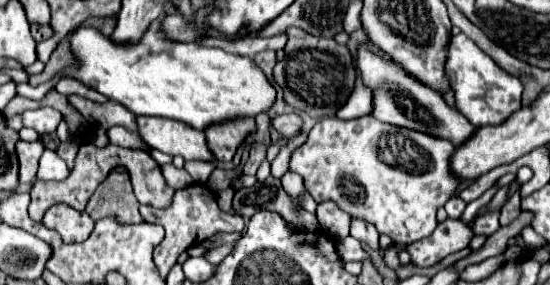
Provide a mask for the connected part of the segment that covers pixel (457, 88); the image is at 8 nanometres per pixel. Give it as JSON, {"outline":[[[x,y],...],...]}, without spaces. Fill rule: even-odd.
{"outline":[[[465,34],[451,36],[447,46],[447,62],[445,72],[449,78],[449,86],[455,96],[455,108],[473,124],[501,124],[505,122],[515,110],[521,108],[521,92],[523,86],[519,78],[501,70],[471,38]]]}

